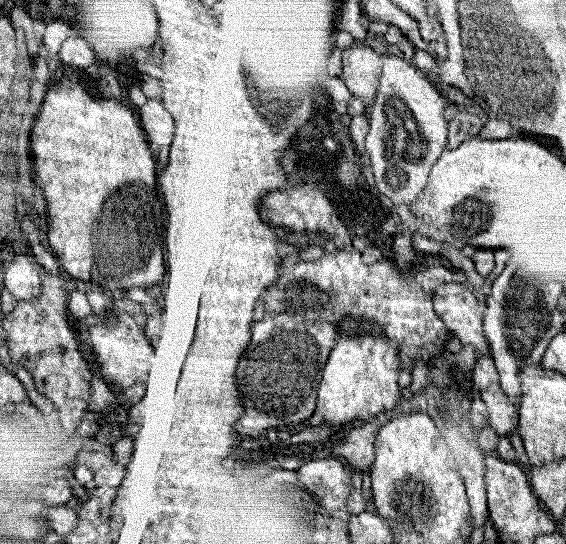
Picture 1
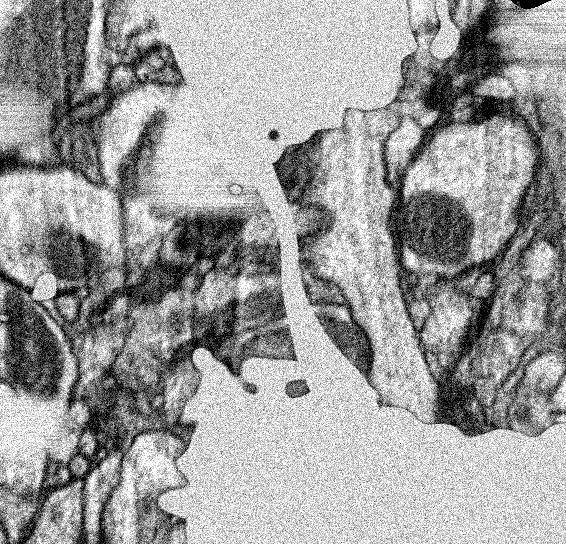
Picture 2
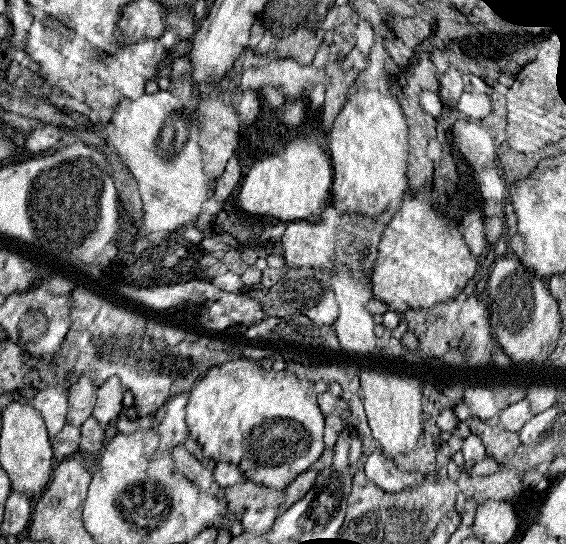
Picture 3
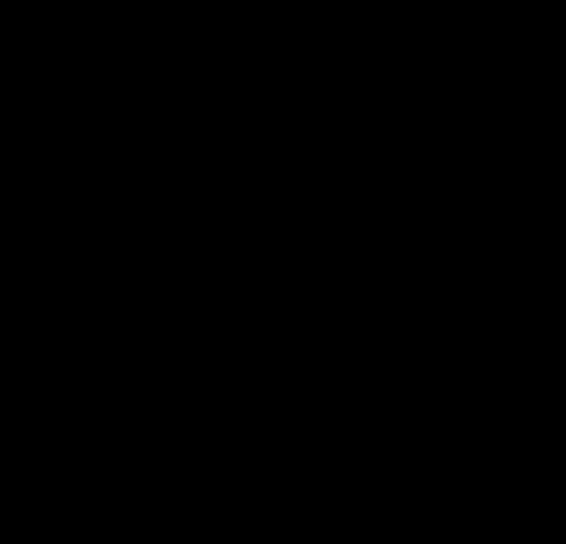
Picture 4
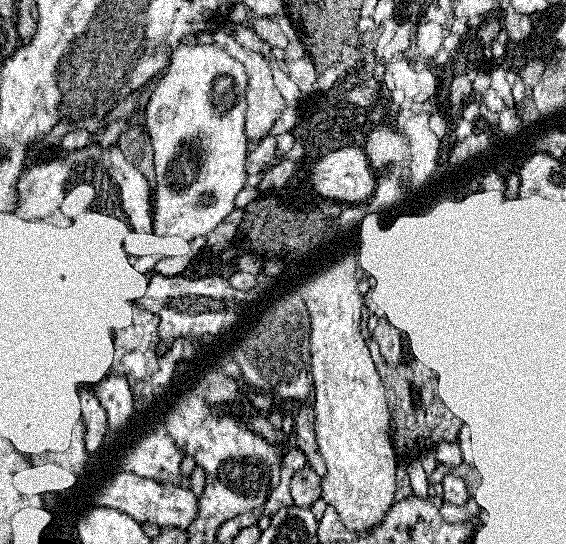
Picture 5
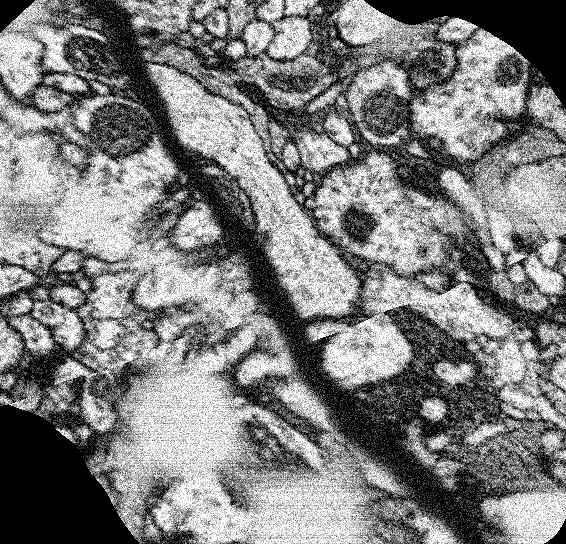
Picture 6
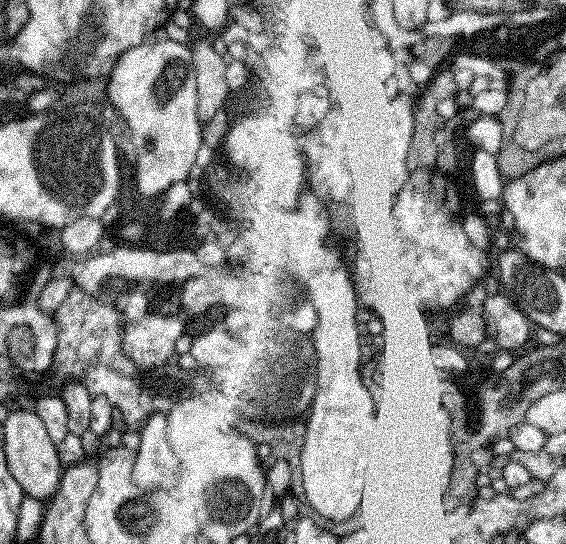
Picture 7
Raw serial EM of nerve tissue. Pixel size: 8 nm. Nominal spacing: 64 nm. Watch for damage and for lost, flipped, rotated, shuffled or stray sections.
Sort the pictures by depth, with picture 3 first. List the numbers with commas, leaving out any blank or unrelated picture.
3, 7, 6, 5, 2, 1

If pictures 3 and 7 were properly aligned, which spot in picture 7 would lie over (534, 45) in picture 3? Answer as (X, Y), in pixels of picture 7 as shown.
(565, 31)

